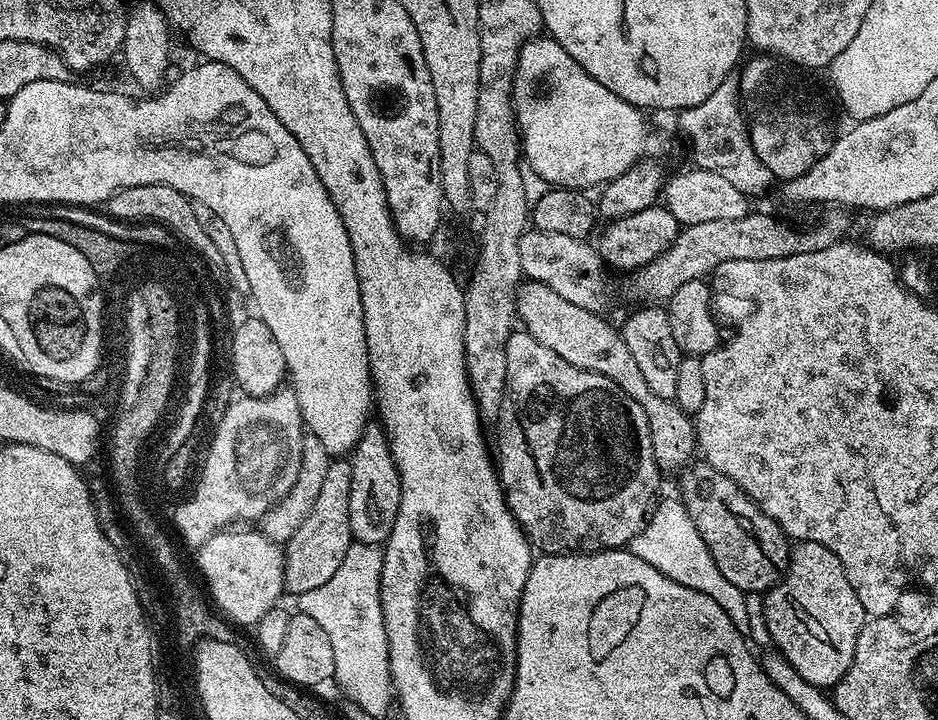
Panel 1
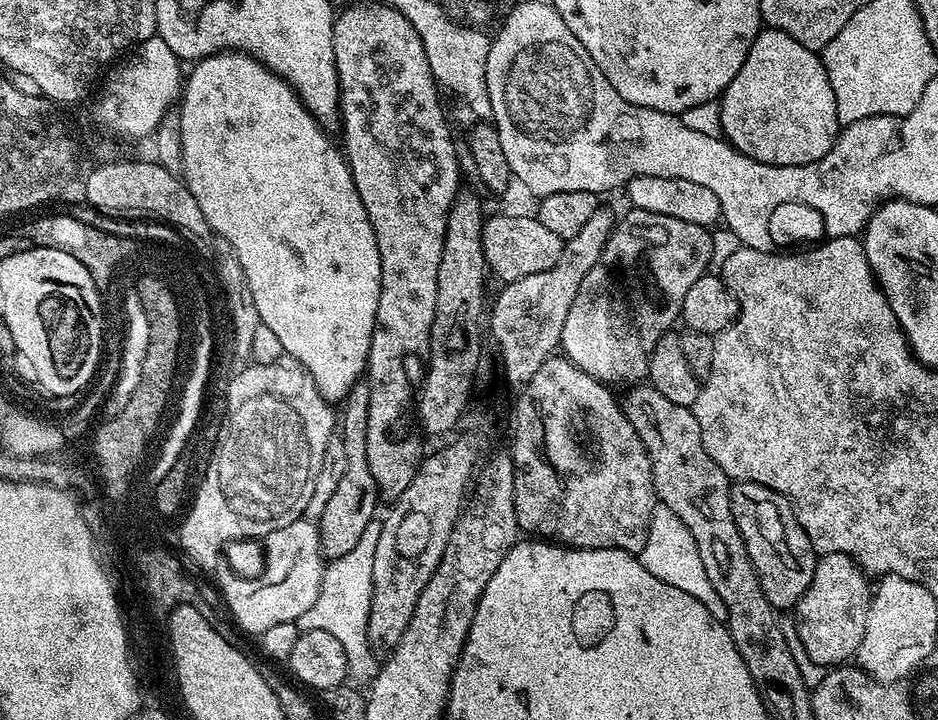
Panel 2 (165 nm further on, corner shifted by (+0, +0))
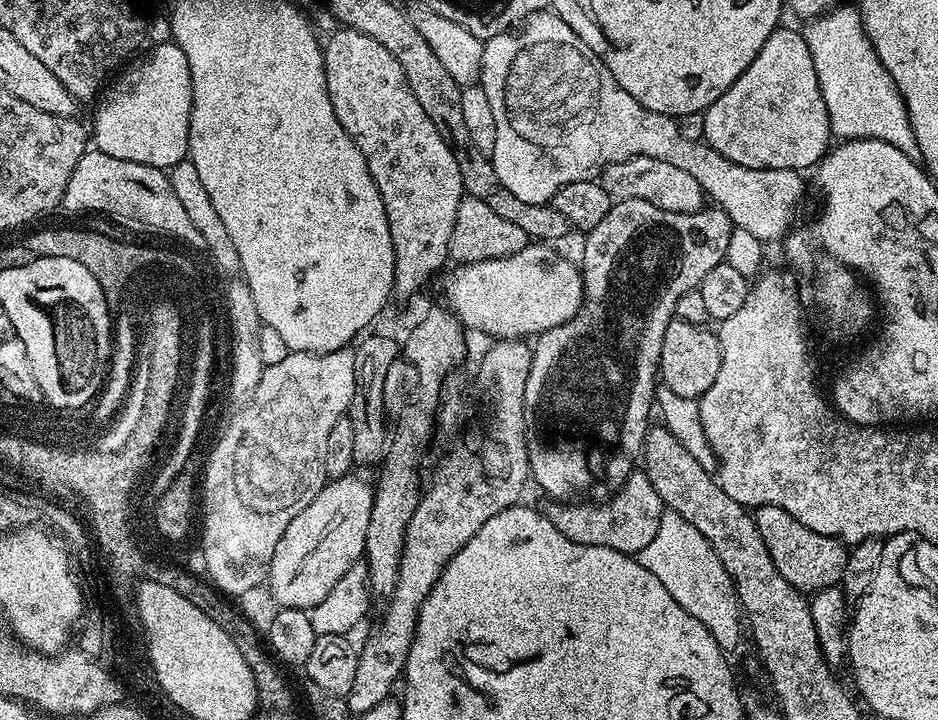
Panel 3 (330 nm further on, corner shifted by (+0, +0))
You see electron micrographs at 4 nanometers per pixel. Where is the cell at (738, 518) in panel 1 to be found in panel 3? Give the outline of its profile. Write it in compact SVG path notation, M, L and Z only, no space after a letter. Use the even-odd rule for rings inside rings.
M763 504L755 509L758 532L769 550L770 558L790 585L803 594L815 594L824 588L835 588L844 579L849 549L832 536L823 536L798 522L786 510Z

